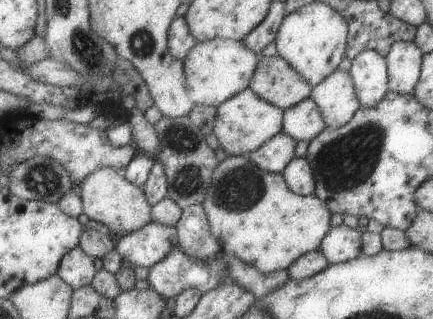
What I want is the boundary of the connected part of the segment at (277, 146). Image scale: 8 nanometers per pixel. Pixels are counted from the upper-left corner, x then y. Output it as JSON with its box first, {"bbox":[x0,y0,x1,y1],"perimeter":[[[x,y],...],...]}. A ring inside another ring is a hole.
{"bbox":[248,131,296,173],"perimeter":[[[283,131],[266,140],[248,156],[253,165],[268,173],[281,173],[287,163],[295,156],[296,140]]]}

